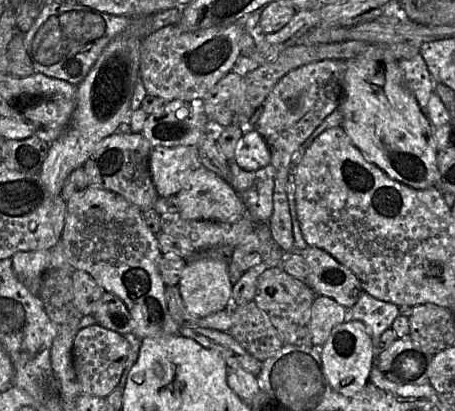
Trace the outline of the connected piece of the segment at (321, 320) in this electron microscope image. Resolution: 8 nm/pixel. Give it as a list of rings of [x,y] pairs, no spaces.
[[[316,296],[311,306],[309,329],[312,344],[321,347],[338,324],[348,318],[348,310],[327,296]]]

